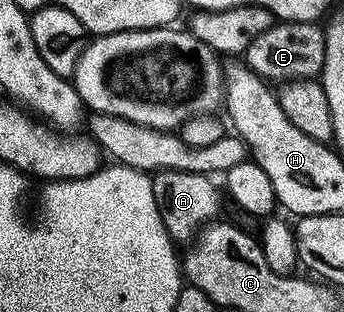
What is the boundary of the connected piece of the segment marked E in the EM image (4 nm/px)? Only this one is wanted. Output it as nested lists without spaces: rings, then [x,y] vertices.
[[[275,21],[268,28],[268,32],[260,32],[252,44],[248,44],[244,55],[245,65],[249,66],[259,78],[266,79],[267,83],[285,84],[287,82],[300,82],[314,80],[322,73],[322,65],[326,59],[326,36],[323,27],[318,22],[283,22]]]

